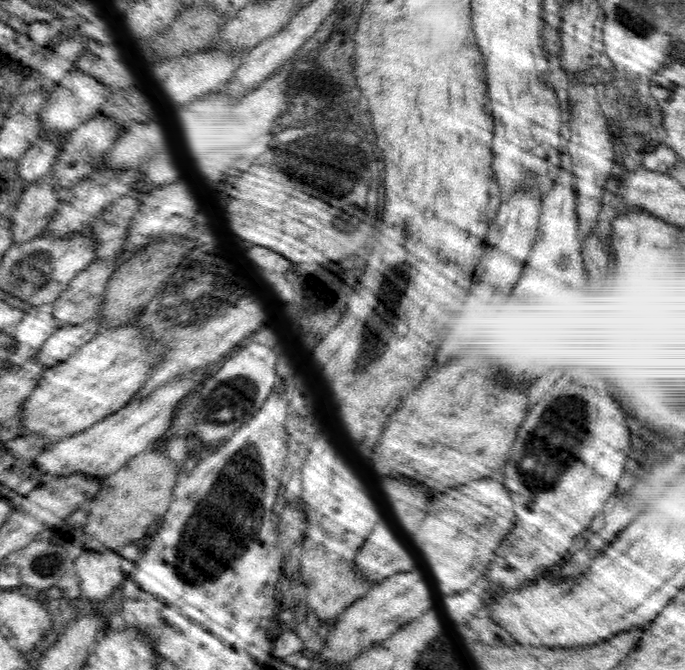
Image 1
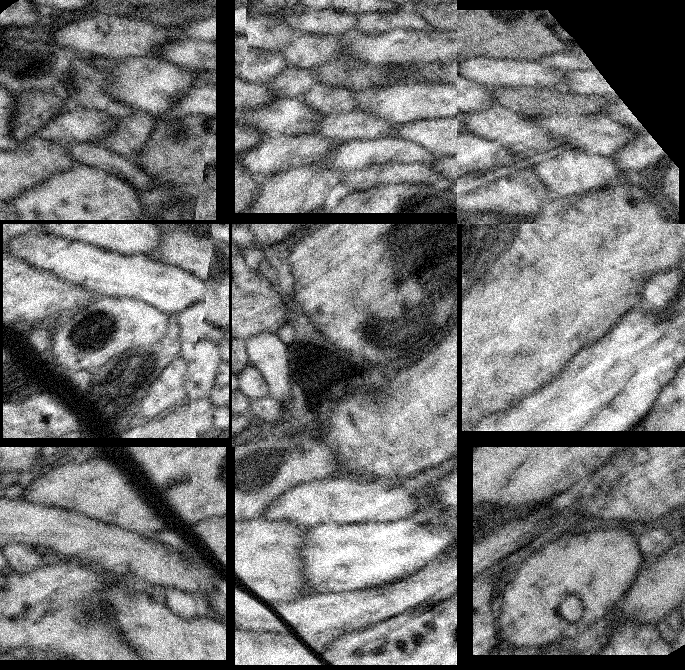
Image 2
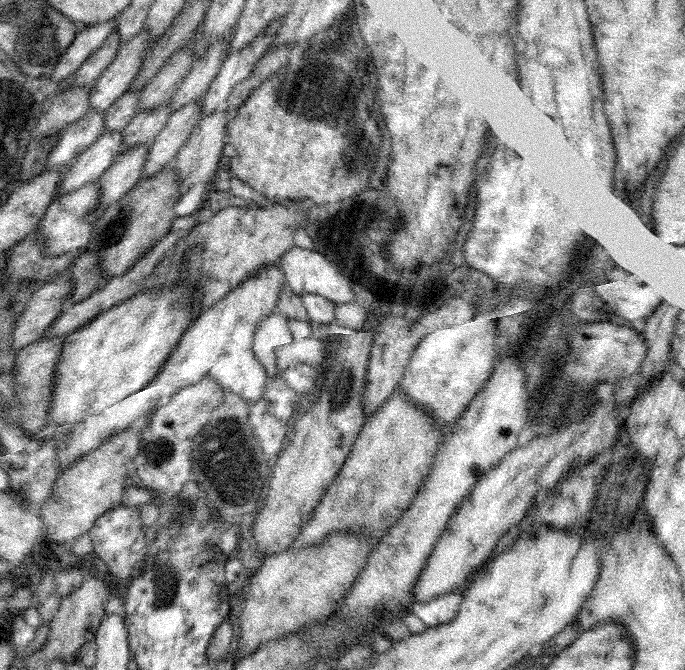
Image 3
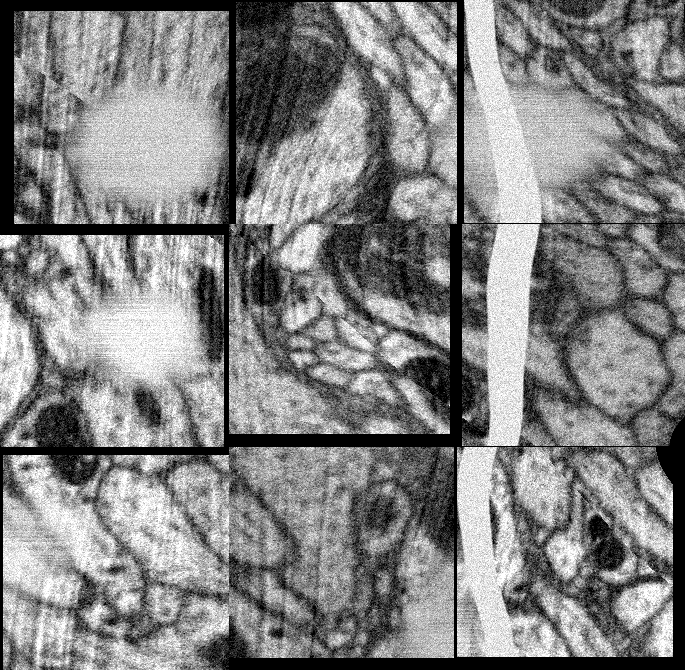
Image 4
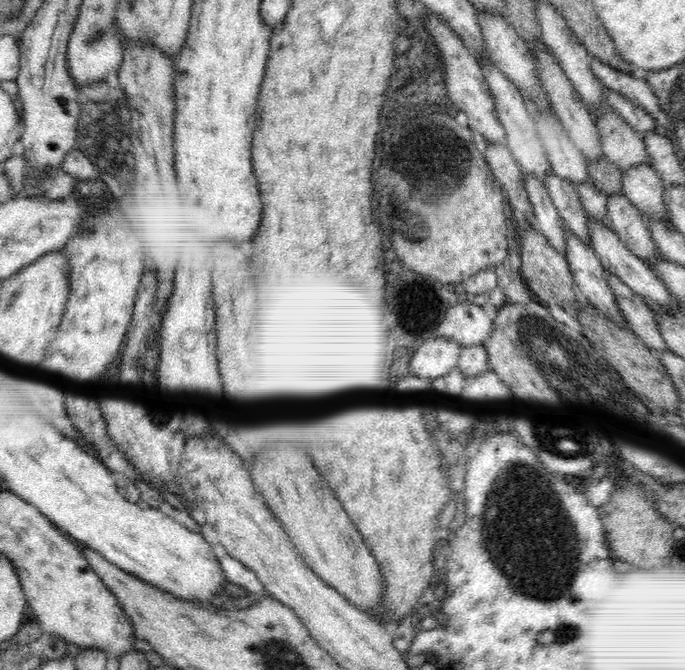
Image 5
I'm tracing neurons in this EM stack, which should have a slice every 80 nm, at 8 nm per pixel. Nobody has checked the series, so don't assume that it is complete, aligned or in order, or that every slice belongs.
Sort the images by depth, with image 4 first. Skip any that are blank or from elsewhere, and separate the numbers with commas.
4, 1, 5, 2, 3

